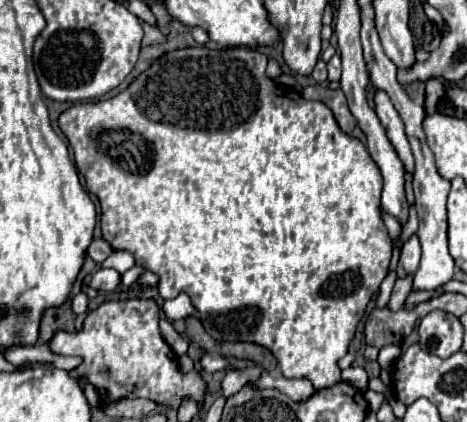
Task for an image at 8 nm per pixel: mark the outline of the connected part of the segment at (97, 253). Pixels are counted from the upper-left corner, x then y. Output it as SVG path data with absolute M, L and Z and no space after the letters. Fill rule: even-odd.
M94 239L92 245L88 247L88 257L92 257L98 265L100 265L110 253L112 253L112 249L110 249L110 245L108 245L104 239Z

